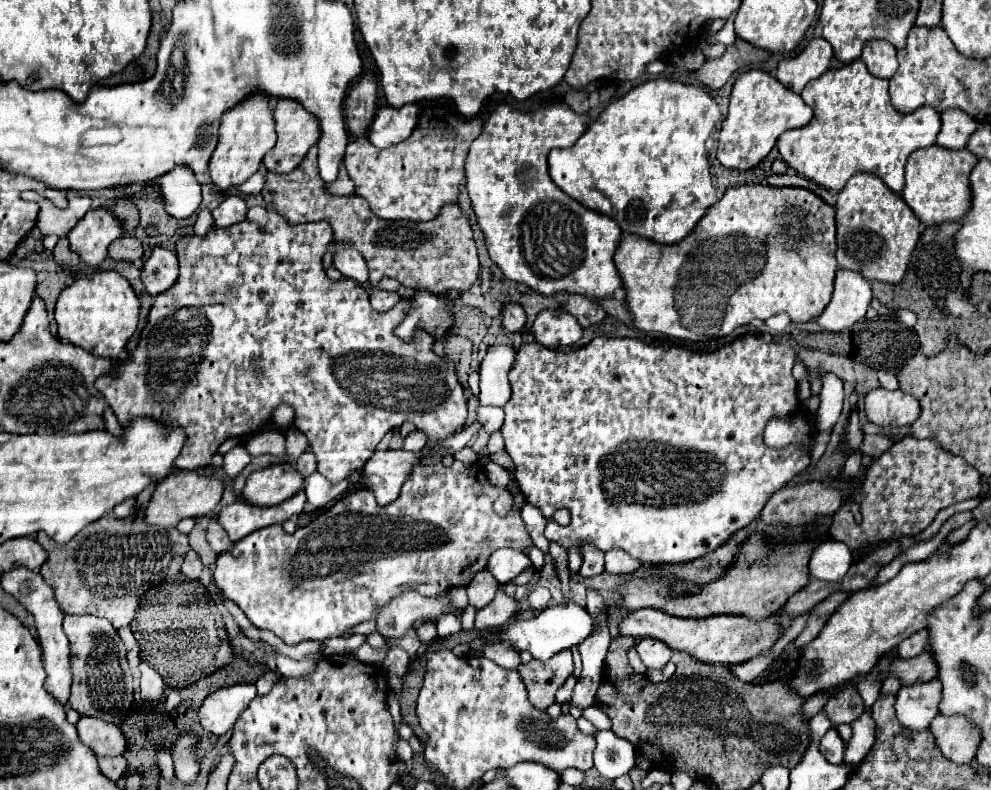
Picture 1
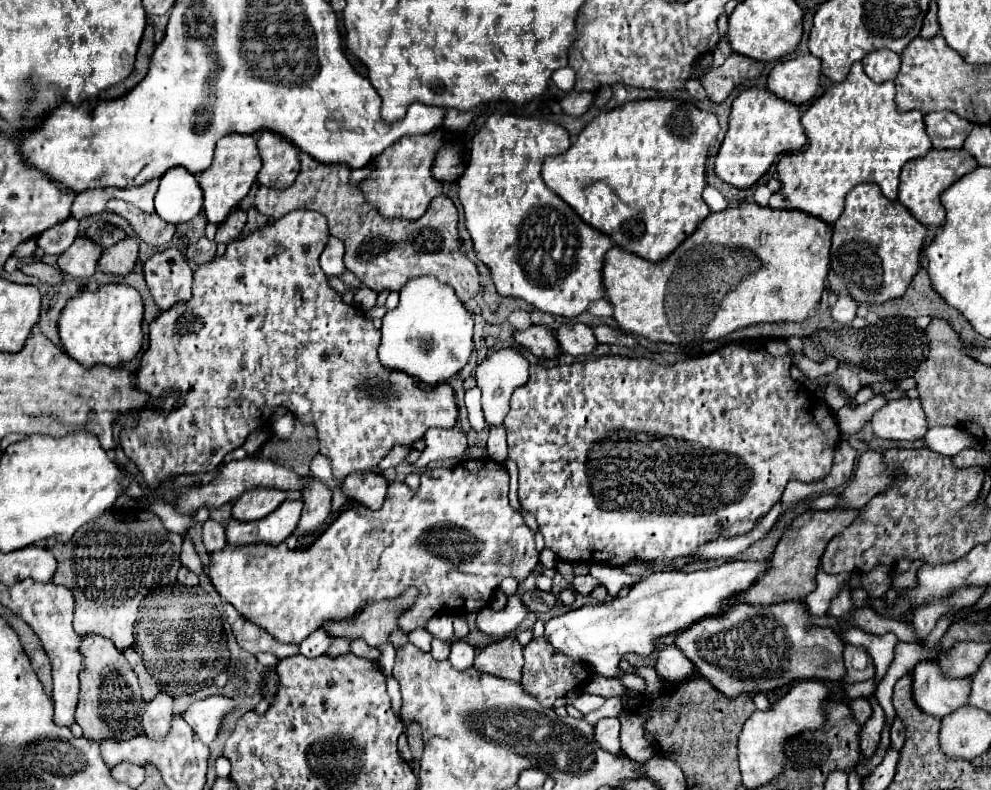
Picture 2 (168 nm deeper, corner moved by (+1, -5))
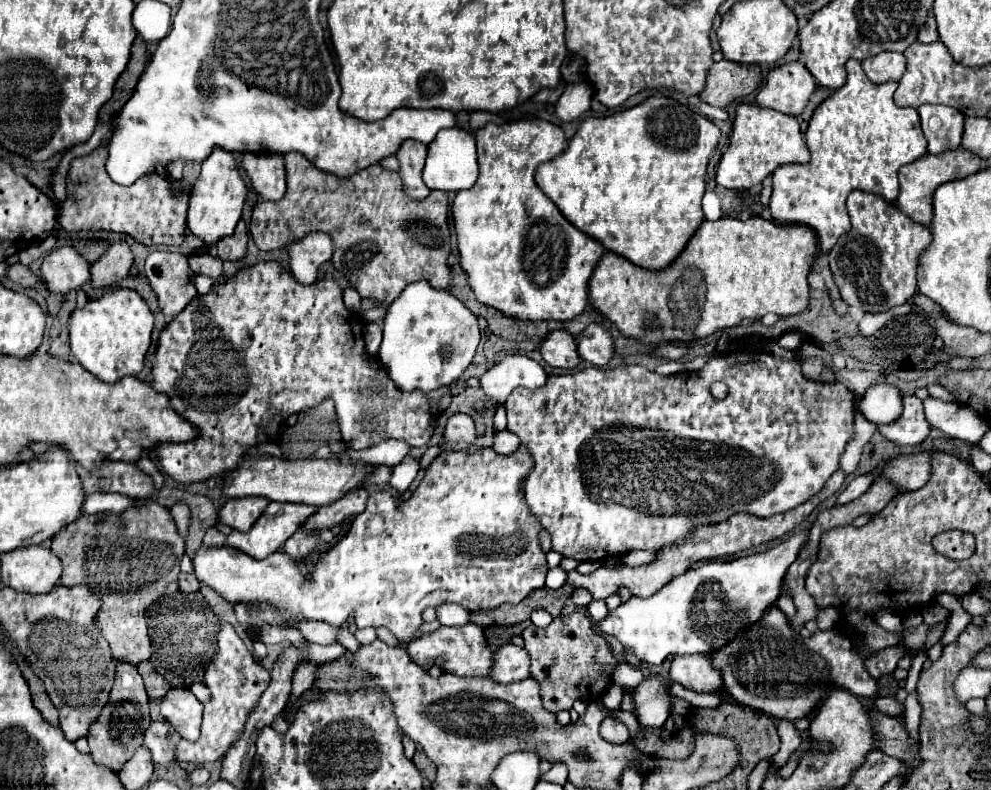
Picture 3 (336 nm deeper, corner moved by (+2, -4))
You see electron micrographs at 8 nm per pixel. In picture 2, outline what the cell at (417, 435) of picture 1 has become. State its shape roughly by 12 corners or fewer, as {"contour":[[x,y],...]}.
{"contour":[[459,426],[431,428],[415,462],[469,460],[467,436]]}

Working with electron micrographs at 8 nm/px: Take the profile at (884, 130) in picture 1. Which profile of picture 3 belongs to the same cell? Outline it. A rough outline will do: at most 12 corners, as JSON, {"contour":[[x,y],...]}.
{"contour":[[860,61],[812,115],[810,163],[772,175],[772,219],[818,253],[854,189],[898,197],[926,153],[920,115]]}

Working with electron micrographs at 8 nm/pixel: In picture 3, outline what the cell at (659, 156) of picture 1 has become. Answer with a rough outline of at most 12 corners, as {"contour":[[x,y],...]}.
{"contour":[[664,95],[536,169],[608,251],[664,269],[704,221],[720,129]]}

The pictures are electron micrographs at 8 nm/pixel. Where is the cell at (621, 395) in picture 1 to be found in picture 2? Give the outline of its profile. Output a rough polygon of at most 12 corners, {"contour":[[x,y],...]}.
{"contour":[[789,354],[531,364],[519,502],[567,562],[739,536],[839,428]]}

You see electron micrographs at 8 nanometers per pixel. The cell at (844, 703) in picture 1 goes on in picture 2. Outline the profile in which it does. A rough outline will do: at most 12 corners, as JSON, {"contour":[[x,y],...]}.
{"contour":[[865,698],[849,702],[857,724],[871,718],[871,704]]}

